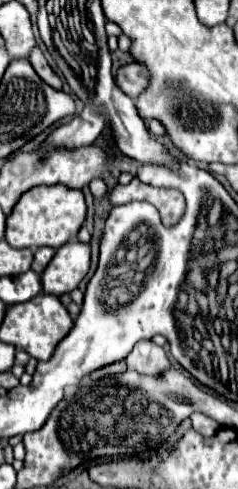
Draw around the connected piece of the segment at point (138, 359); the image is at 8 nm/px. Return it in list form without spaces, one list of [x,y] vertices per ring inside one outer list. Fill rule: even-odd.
[[[139,341],[125,361],[127,369],[135,369],[143,375],[159,375],[171,365],[163,347],[155,345],[153,341]]]

